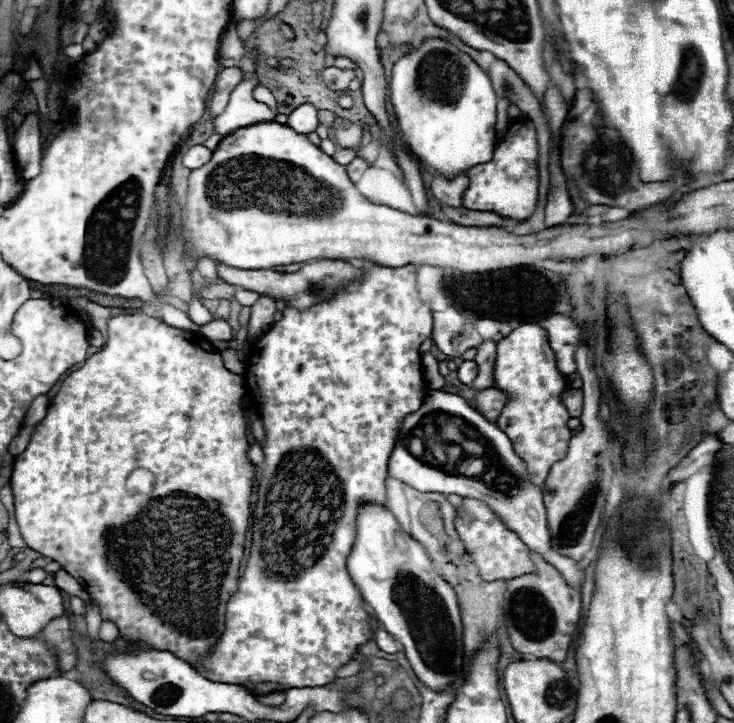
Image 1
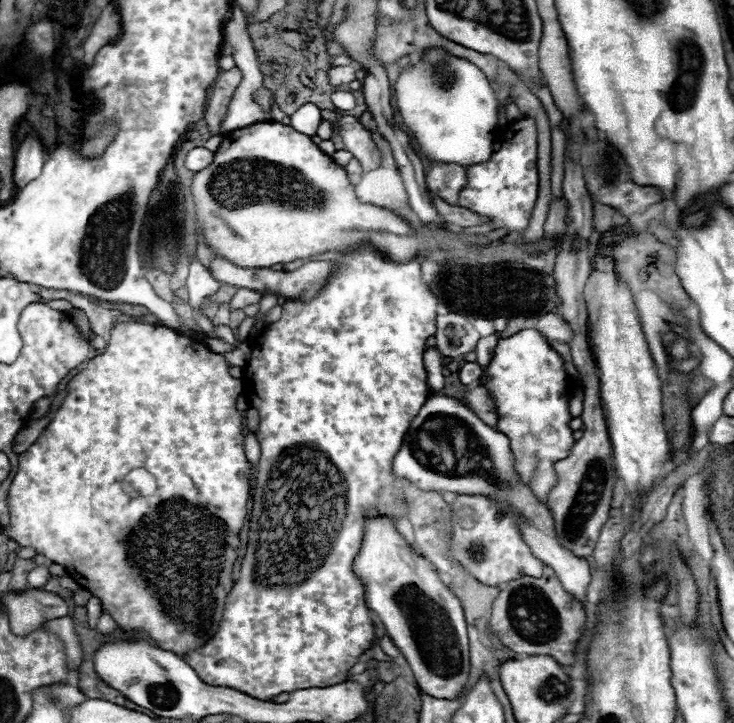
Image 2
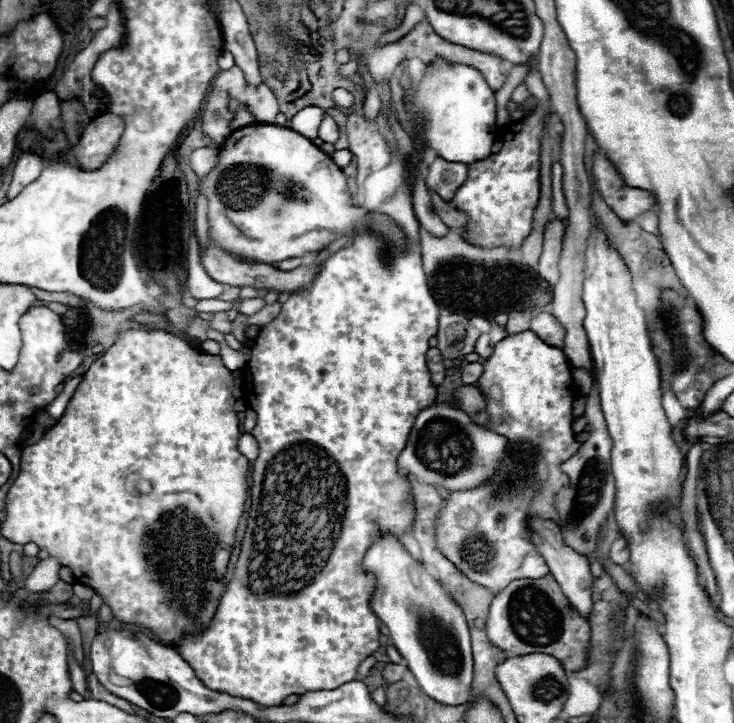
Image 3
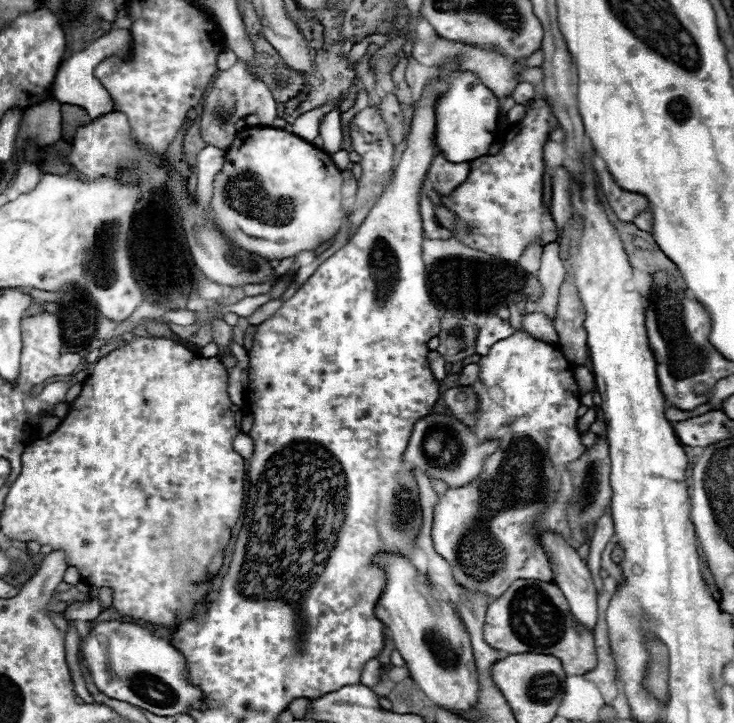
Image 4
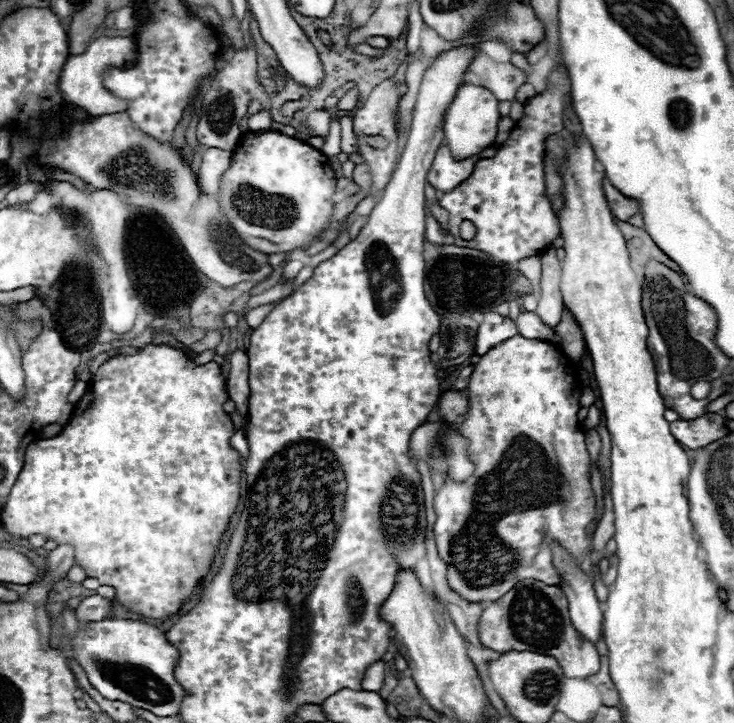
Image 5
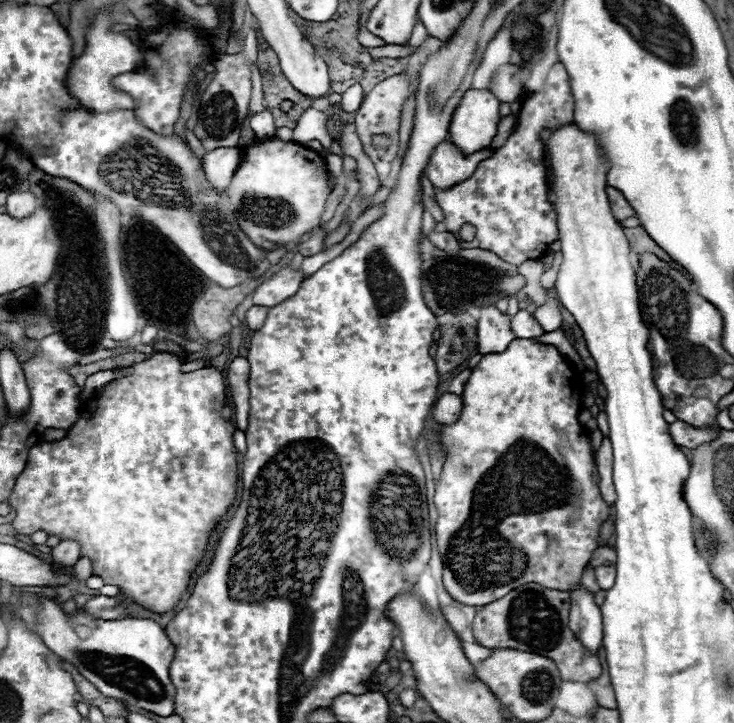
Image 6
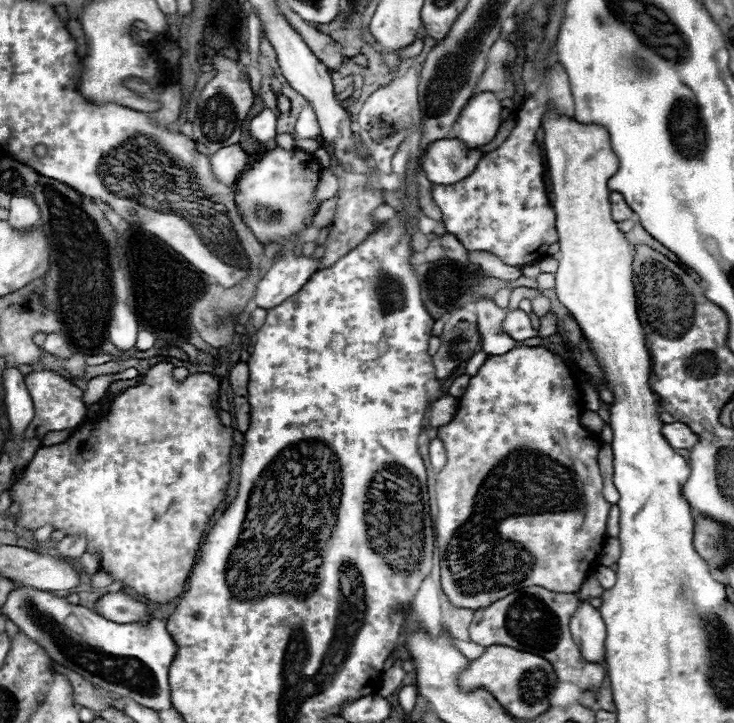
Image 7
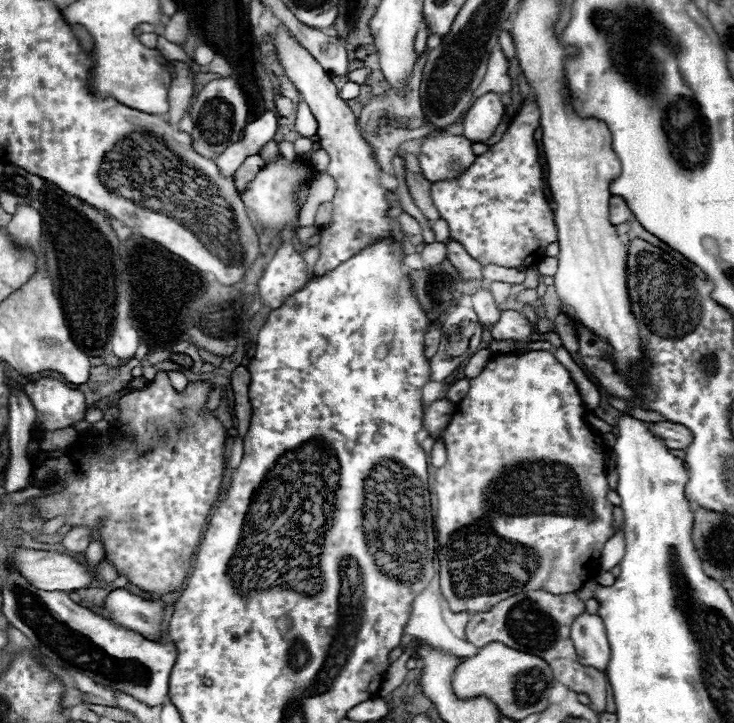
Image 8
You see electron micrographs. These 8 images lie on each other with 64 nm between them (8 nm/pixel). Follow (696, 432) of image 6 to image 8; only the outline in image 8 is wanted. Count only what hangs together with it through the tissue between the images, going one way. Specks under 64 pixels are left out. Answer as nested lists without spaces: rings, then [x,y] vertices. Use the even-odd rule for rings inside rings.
[[[656,422],[652,426],[652,432],[664,440],[664,444],[672,450],[684,450],[692,442],[692,434],[686,426],[674,424],[674,422]]]

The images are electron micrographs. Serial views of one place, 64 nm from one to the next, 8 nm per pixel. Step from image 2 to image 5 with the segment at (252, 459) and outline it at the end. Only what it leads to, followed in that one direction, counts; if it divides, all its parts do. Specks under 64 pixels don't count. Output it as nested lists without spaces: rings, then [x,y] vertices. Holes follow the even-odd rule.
[[[238,430],[234,436],[232,436],[232,448],[240,454],[240,456],[248,456],[250,454],[250,446],[248,446],[248,438],[244,434],[244,430]]]

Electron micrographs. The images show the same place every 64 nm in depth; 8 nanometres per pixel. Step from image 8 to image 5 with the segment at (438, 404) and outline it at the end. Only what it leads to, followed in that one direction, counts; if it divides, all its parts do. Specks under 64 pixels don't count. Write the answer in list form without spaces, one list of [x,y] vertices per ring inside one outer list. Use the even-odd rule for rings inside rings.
[[[448,390],[440,398],[440,414],[444,416],[446,422],[452,424],[462,424],[468,414],[468,394],[466,390]]]

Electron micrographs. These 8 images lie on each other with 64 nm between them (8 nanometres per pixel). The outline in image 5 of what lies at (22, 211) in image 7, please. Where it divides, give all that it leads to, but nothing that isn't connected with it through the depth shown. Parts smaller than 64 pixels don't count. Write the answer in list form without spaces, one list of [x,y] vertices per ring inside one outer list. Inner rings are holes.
[[[26,176],[24,182],[20,182],[14,190],[10,190],[10,194],[6,194],[6,200],[8,200],[8,204],[26,202],[26,200],[34,198],[36,190],[38,190],[38,184],[34,184],[34,180],[30,180],[30,176]]]

